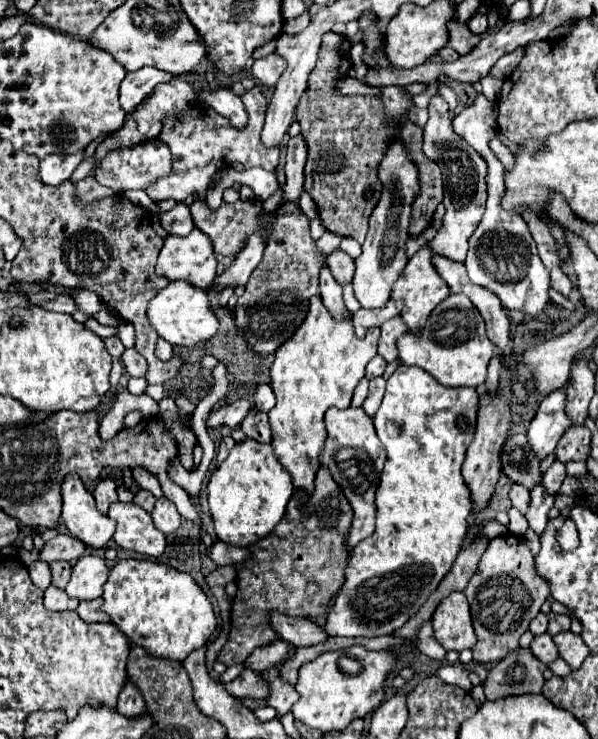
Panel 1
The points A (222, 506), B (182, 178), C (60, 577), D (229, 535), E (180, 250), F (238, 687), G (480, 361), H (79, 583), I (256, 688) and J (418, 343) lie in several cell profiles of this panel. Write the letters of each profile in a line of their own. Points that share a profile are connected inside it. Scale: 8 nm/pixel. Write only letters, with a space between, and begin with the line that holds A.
A D
B
C
E
F I
G J
H

